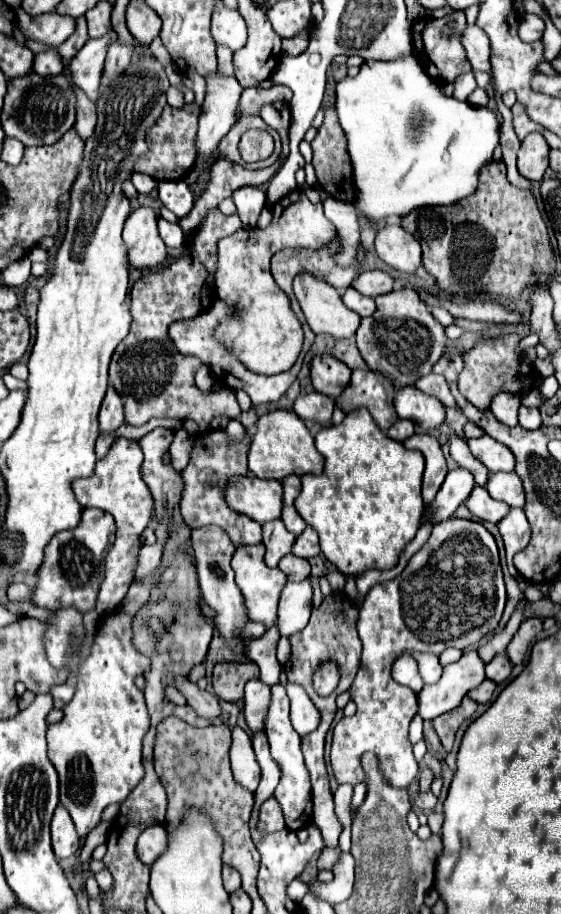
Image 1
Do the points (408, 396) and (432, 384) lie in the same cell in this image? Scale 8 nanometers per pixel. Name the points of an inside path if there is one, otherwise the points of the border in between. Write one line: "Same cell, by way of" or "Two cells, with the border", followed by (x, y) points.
Two cells, with the border (415, 386), (418, 390), (438, 398), (445, 407)

